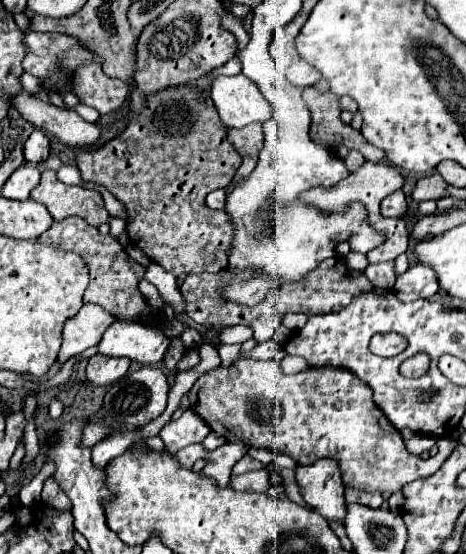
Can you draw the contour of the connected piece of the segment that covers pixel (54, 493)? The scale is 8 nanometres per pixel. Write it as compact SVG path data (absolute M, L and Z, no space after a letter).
M49 477L45 481L41 493L41 499L45 504L53 506L60 511L66 511L72 508L72 504L67 495L52 477Z

